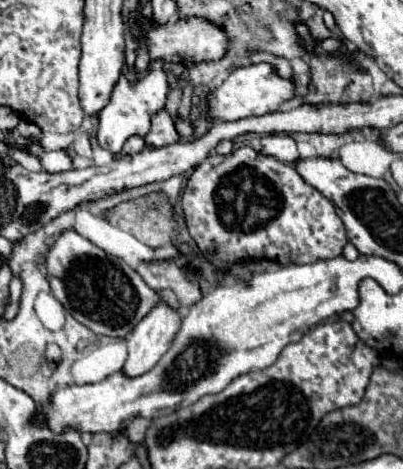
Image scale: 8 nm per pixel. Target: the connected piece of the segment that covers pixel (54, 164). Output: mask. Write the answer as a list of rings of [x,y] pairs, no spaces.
[[[32,144],[30,150],[32,150],[34,154],[38,154],[40,162],[44,164],[44,168],[46,168],[48,172],[52,172],[52,174],[54,174],[54,172],[66,172],[66,170],[72,168],[72,160],[70,160],[70,156],[68,156],[66,150],[46,152],[40,144]]]

